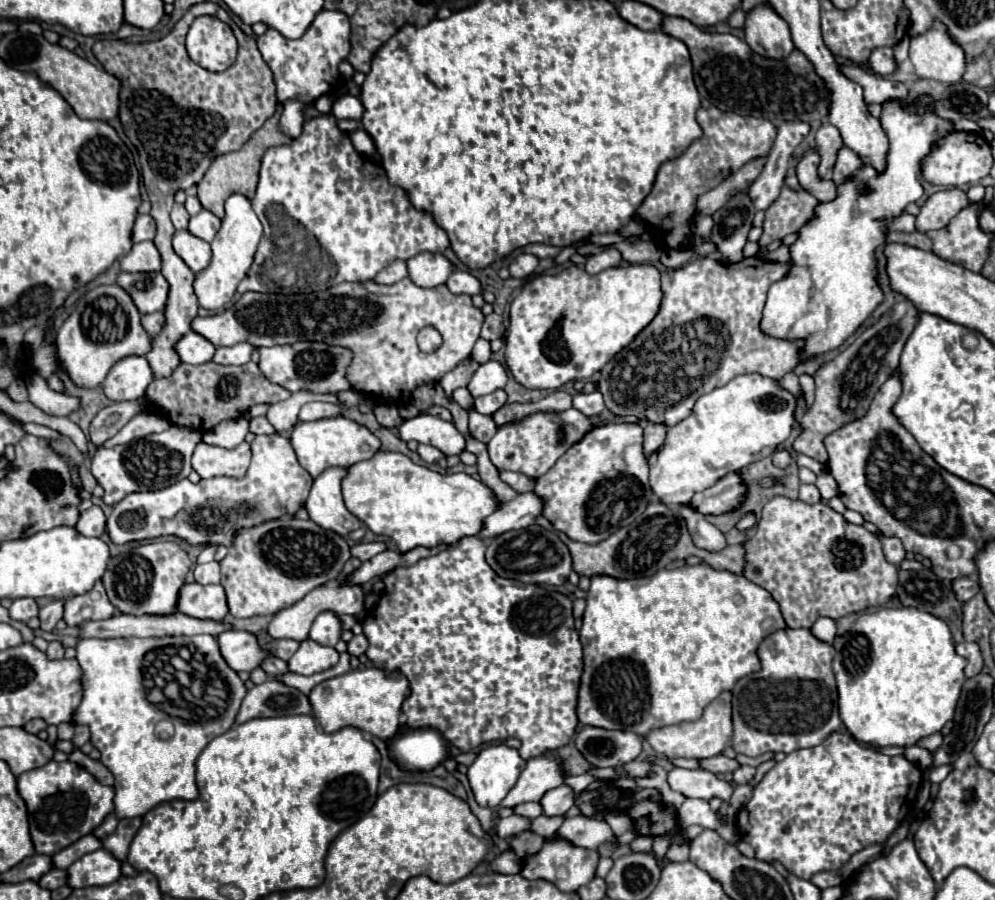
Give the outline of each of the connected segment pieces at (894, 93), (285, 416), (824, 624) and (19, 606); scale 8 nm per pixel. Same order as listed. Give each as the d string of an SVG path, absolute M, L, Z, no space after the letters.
M842 65L842 73L864 87L866 103L884 103L888 99L904 99L908 95L908 89L902 83L886 81L880 75L872 75L868 71L846 65Z
M298 391L298 393L292 393L286 401L270 405L268 411L266 411L266 417L268 417L268 421L272 423L272 427L278 433L290 431L294 427L294 423L298 423L298 411L300 411L300 407L304 403L308 403L308 401L325 401L342 406L338 399L330 394L320 395L308 393L308 391Z
M820 617L820 619L812 625L810 631L812 631L820 641L832 643L834 637L836 637L836 623L834 623L832 619L828 619L828 617Z
M30 597L16 599L8 611L10 611L12 619L16 619L16 621L28 621L32 617L38 617L38 603L34 599L30 599Z

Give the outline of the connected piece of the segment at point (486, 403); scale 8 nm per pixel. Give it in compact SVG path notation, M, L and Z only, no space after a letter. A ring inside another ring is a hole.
M496 389L494 393L488 393L488 395L482 395L482 397L474 399L474 407L482 415L494 415L504 403L506 403L504 389Z

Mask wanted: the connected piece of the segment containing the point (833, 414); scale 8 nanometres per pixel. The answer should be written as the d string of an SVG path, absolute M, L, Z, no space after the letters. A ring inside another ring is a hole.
M908 299L896 303L890 311L886 311L878 325L868 327L846 351L842 351L834 361L822 365L822 369L816 373L816 401L812 409L806 411L802 419L802 433L800 437L792 443L792 449L796 453L810 455L822 463L828 461L826 449L822 447L822 439L846 425L852 419L858 419L866 413L870 401L874 399L876 391L882 387L882 383L898 371L898 361L902 347L906 345L906 339L910 337L910 331L914 331L914 323L918 323L918 307L910 303ZM846 393L846 399L842 395Z

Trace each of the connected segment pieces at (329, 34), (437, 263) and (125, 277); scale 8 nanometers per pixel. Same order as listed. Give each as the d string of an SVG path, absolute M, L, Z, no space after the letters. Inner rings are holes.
M322 9L300 39L290 41L280 31L268 29L258 37L258 49L274 73L278 101L284 103L288 99L300 99L304 103L312 103L320 95L334 91L340 81L338 65L350 53L350 21L342 11Z
M422 253L414 255L414 259L406 261L408 265L408 277L418 285L418 287L436 287L446 283L446 279L452 273L452 263L440 255L440 253Z
M118 273L116 283L134 299L142 315L162 311L168 297L168 283L160 273Z

